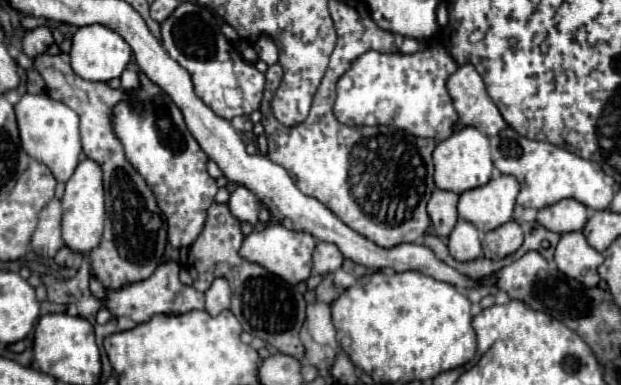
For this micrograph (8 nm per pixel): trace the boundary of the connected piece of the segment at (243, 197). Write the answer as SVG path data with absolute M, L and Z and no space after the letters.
M239 185L229 199L229 209L233 213L233 217L237 217L239 221L247 221L247 223L257 223L257 215L261 209L261 201L259 197L255 197L247 187Z

